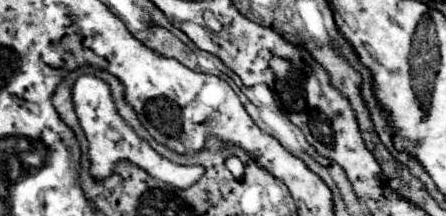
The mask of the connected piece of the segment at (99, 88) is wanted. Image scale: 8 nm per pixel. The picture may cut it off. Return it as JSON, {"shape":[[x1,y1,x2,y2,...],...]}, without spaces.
{"shape":[[82,75,78,77,78,81,74,83,74,93,72,93,72,103,76,109,76,115,80,119,80,127,86,133,86,139,90,143,90,175,94,181,102,181,106,177,110,177,114,173,114,165,118,161,130,161,132,165,140,167,142,171,146,171,150,177,160,179,168,185,174,185,176,189,188,189,192,187,200,175,204,173,202,167,182,167,182,165,174,165,172,161,160,157,144,139,136,137,132,133,132,129,126,125,126,121,116,115,116,107,110,99,110,89,108,85,92,75]]}

